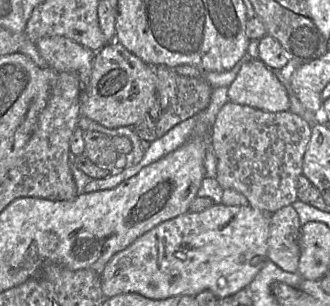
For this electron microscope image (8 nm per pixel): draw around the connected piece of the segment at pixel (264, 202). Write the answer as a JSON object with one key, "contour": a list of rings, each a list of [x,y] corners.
{"contour":[[[227,102],[209,131],[209,146],[217,158],[215,179],[225,189],[243,194],[248,205],[267,214],[298,200],[297,181],[312,128],[291,111],[267,112]]]}

